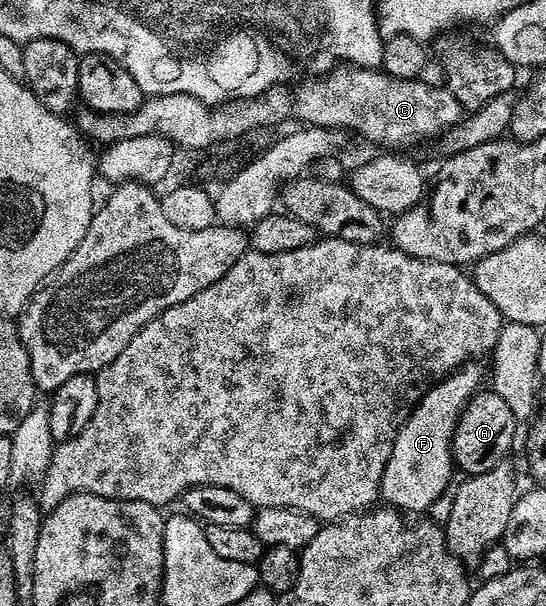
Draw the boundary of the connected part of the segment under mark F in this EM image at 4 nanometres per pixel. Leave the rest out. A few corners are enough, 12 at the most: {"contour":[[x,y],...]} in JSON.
{"contour":[[471,362],[435,383],[398,431],[380,496],[422,512],[451,487]]}

